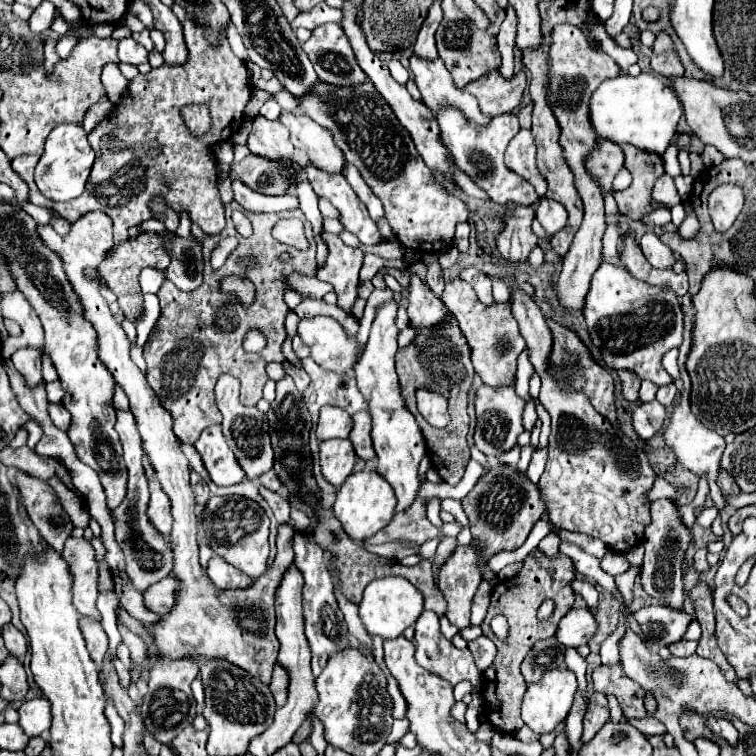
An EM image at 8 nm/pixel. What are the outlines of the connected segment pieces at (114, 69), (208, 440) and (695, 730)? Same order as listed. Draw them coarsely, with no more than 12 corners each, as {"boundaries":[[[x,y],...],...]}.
{"boundaries":[[[116,64],[103,67],[101,81],[112,103],[128,96],[129,81]],[[221,425],[207,427],[195,449],[217,487],[245,479]],[[683,715],[681,729],[689,743],[699,737],[699,731],[709,731],[705,717]]]}

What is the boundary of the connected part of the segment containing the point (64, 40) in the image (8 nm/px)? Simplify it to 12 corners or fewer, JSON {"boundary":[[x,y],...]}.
{"boundary":[[61,37],[57,43],[59,57],[65,59],[77,47],[79,39]]}

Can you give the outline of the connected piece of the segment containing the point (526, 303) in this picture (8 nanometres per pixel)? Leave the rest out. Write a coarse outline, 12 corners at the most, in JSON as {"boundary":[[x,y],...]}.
{"boundary":[[537,303],[511,307],[553,419],[551,523],[615,553],[643,543],[647,453],[553,379]]}

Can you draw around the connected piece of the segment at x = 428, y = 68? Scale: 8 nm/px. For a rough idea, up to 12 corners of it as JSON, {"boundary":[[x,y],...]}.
{"boundary":[[411,57],[409,67],[421,101],[433,115],[453,107],[479,125],[477,99],[455,87],[441,59],[423,63]]}

